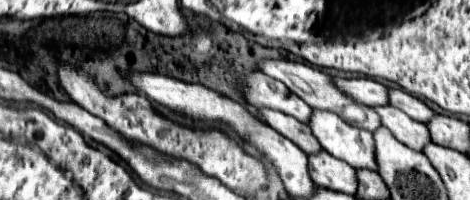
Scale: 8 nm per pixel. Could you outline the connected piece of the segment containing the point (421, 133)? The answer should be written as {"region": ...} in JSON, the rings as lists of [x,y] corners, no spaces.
{"region":[[[386,105],[386,107],[376,107],[376,113],[382,117],[384,127],[388,127],[392,131],[392,135],[398,141],[402,141],[404,145],[410,145],[412,149],[422,151],[422,147],[426,147],[426,143],[432,143],[430,131],[426,131],[426,125],[410,119],[400,109]]]}

